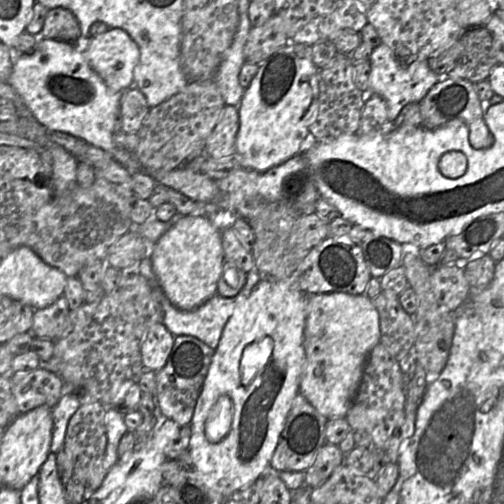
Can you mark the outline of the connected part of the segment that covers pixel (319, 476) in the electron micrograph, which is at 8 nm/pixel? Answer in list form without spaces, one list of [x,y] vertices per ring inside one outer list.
[[[330,443],[323,445],[305,471],[305,488],[314,489],[325,483],[333,471],[344,464],[344,457],[345,455],[340,451],[338,445]]]

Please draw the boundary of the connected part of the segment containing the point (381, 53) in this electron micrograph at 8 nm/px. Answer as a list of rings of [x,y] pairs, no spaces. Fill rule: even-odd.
[[[384,43],[373,48],[370,63],[368,93],[376,93],[385,99],[388,122],[394,122],[405,105],[420,103],[430,88],[441,78],[430,69],[427,60],[415,61],[408,66],[401,65],[392,50]]]

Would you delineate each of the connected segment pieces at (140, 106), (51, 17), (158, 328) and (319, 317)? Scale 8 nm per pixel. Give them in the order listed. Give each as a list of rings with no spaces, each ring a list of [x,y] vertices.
[[[130,87],[121,94],[120,109],[123,115],[123,131],[137,133],[149,113],[150,107],[145,95],[136,87]]]
[[[56,7],[47,12],[40,34],[42,38],[77,44],[81,29],[70,10]]]
[[[155,323],[149,327],[140,348],[145,369],[158,372],[165,366],[174,337],[163,323]]]
[[[331,292],[307,295],[306,359],[299,392],[325,418],[345,418],[360,386],[368,356],[378,343],[379,314],[366,294]]]

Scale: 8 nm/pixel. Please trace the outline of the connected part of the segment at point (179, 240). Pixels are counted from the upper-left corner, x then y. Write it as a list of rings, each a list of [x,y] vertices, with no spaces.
[[[183,215],[151,246],[150,259],[169,302],[180,310],[194,310],[217,293],[224,264],[221,230],[208,217]]]

